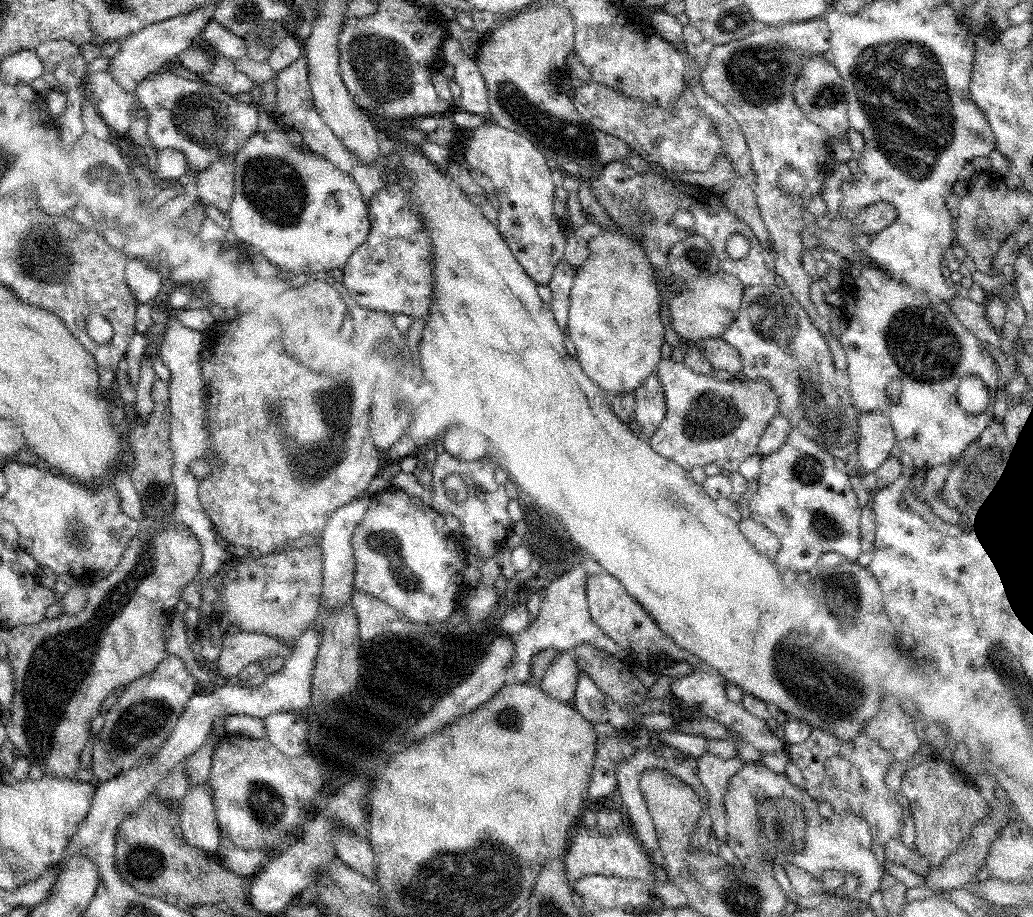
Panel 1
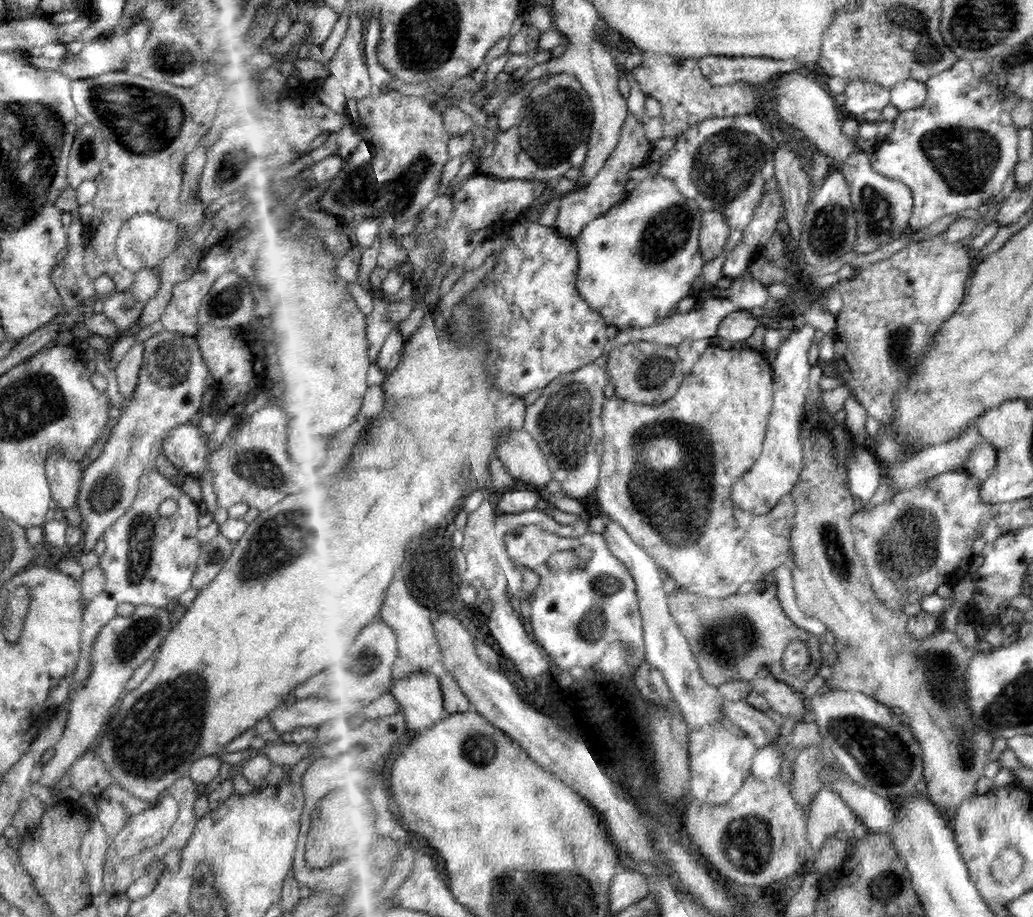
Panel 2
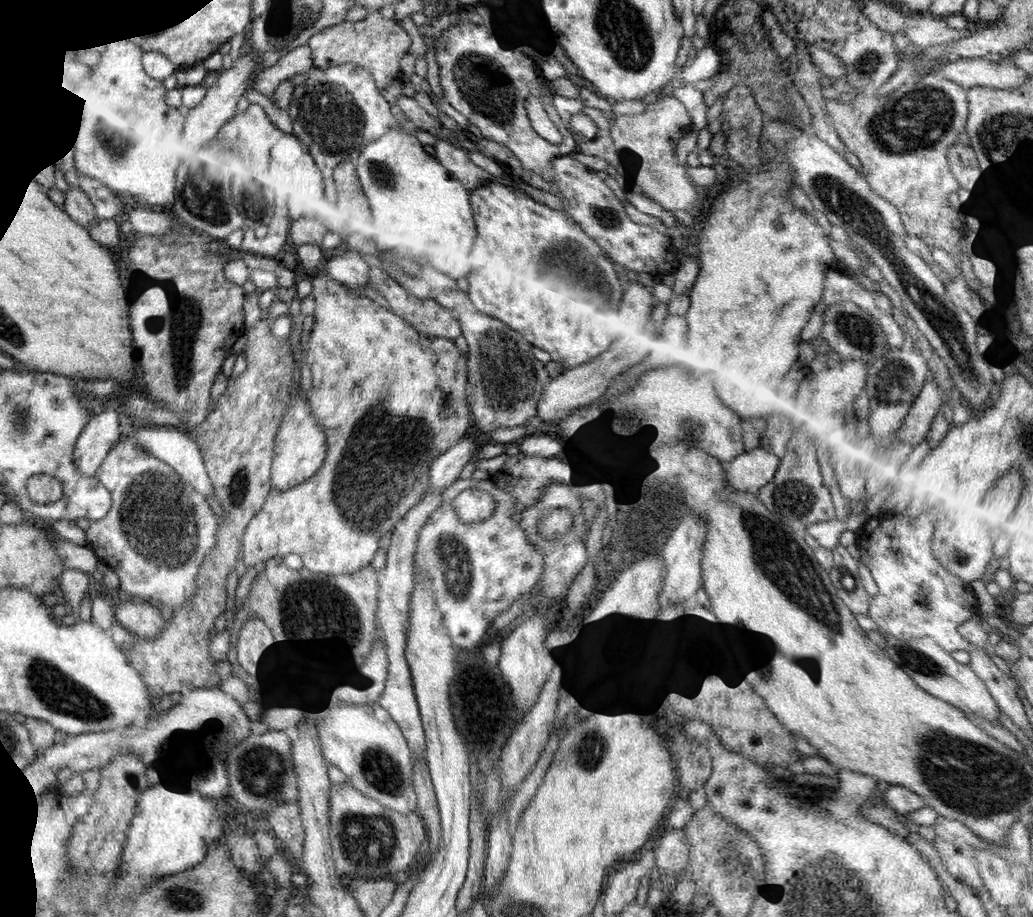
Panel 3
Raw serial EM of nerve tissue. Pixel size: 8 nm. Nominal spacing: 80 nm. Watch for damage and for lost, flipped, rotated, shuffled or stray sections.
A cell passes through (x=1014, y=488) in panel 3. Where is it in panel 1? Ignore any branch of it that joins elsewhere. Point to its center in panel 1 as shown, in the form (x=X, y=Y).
(x=878, y=436)

